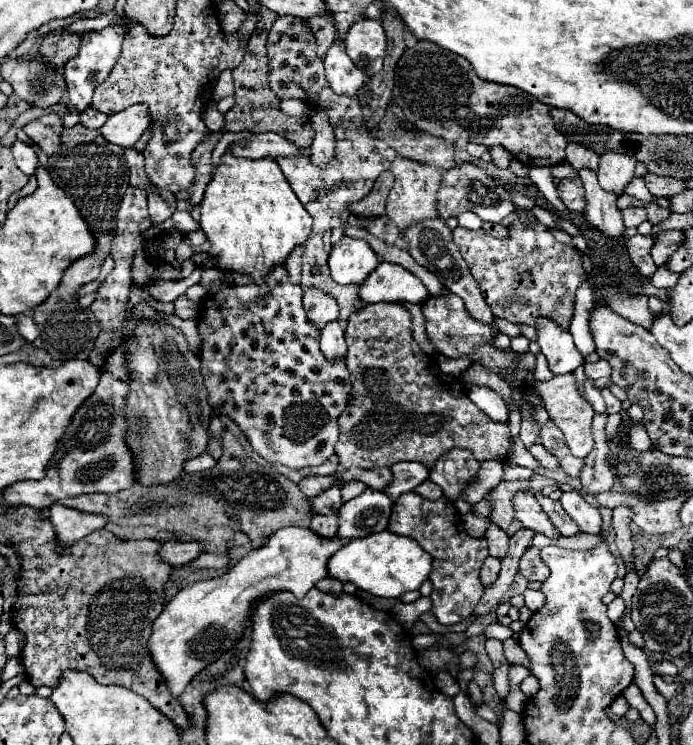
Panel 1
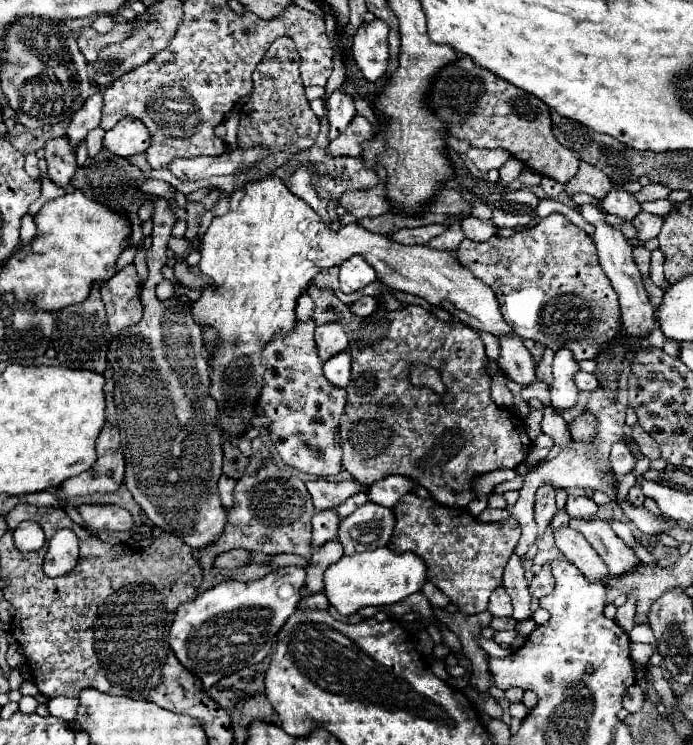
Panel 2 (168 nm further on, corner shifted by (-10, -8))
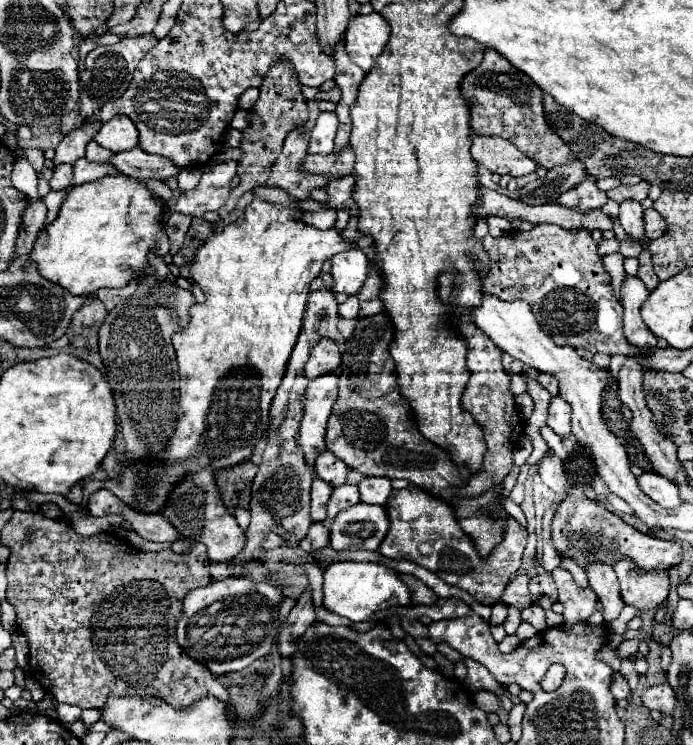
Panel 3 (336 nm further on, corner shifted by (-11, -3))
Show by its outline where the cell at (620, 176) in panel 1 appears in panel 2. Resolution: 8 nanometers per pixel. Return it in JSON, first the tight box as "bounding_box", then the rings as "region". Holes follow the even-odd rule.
{"bounding_box":[601,186,641,220],"region":[[[613,186],[607,194],[607,198],[601,200],[601,204],[609,214],[615,214],[623,220],[633,220],[641,212],[641,204],[635,202],[635,196],[627,190],[623,190],[621,186]]]}

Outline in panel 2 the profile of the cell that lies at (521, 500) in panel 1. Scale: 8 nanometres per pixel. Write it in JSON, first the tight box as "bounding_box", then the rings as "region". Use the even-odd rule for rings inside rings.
{"bounding_box":[553,526,607,582],"region":[[[569,526],[557,528],[553,530],[553,538],[557,548],[565,554],[565,558],[569,562],[573,562],[579,570],[583,570],[583,574],[589,580],[603,580],[607,582],[607,566],[605,562],[597,556],[597,552],[589,546],[589,542],[575,530],[571,530]]]}

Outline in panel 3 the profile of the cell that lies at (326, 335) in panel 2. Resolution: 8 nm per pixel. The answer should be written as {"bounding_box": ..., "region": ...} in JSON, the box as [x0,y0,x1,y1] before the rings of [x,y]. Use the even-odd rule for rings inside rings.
{"bounding_box":[304,339,340,379],"region":[[[320,339],[320,343],[316,347],[312,347],[310,359],[304,367],[304,377],[314,379],[324,373],[334,373],[338,369],[338,365],[340,365],[338,345],[330,339]]]}

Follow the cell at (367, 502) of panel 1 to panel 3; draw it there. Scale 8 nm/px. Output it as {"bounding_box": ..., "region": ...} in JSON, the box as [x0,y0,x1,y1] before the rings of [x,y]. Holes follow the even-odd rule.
{"bounding_box":[330,503,388,551],"region":[[[356,503],[340,511],[330,523],[330,547],[334,551],[376,551],[388,531],[388,515],[380,505]]]}

